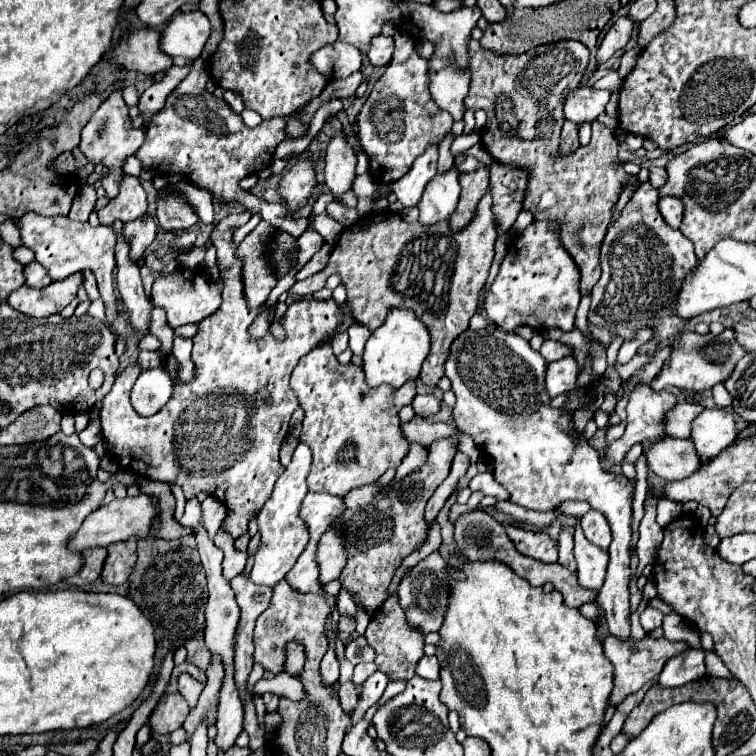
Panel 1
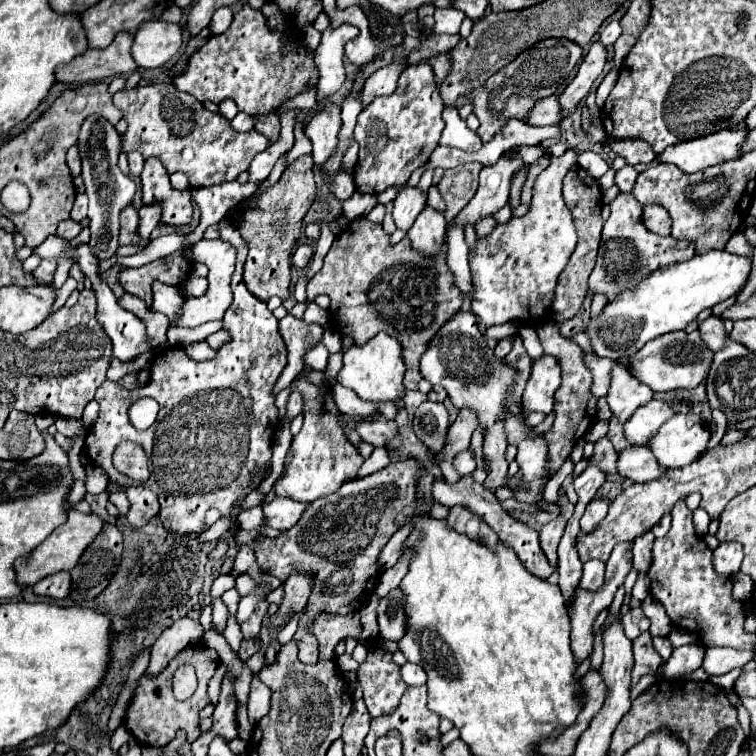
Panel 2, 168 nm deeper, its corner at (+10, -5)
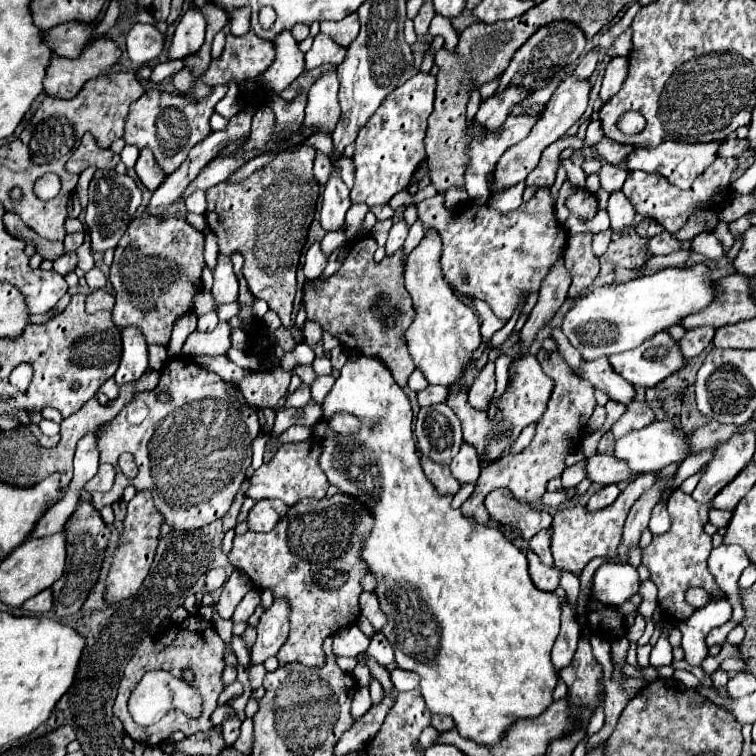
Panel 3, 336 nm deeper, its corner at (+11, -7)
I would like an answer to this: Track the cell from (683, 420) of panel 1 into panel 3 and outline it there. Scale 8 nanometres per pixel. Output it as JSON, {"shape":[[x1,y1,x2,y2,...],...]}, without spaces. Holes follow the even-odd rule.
{"shape":[[634,401,628,405,626,413,614,423,614,427,612,427,614,437,620,439,626,435,626,431,636,431,640,427,646,427,654,419,656,419,656,415,646,401]]}

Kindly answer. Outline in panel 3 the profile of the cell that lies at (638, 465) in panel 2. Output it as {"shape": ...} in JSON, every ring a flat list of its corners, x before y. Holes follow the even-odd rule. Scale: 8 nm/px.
{"shape":[[594,455,588,459,588,477,594,483,600,485,610,485,610,483,620,483,632,477,632,471,628,471,628,463,620,463,620,459,612,455]]}

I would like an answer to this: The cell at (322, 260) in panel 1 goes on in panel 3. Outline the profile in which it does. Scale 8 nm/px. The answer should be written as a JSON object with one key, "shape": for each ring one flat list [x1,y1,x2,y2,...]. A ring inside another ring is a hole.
{"shape":[[307,320,304,325,304,337,310,346,316,346,322,338,323,330,321,326,313,321]]}

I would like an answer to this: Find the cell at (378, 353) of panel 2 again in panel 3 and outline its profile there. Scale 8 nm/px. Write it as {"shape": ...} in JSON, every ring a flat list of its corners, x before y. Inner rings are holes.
{"shape":[[360,355,356,359,348,359,346,365,340,369,340,377,336,379,332,391,326,395,324,411,348,411,352,415,358,415,362,419,362,429,356,435,338,435,338,437,324,437,322,447,324,453,320,455,320,467,326,473,328,481,338,485,340,491,356,495,360,501,364,501,368,505,368,509,374,515,374,529,370,533,370,537,364,541,364,551,362,557,370,567,370,573,376,575,376,597,380,601,382,611,388,617,386,627,382,629,384,635,388,637,388,641,392,643,394,651,396,651,396,663,400,665,400,669,412,669,420,675,420,691,426,699,426,707,430,709,432,715,450,715,456,723,456,729,460,731,462,737,472,739,474,743,480,745,496,745,500,743,500,739,506,735,508,727,512,723,516,723,518,719,530,719,530,717,540,717,552,703,554,703,554,687,558,683,558,671,550,659,550,651,552,645,558,637,560,631,560,599,556,593,552,591,540,591,530,575,528,575,528,561,526,555,514,547,514,543,510,539,504,539,504,535,498,531,498,527,486,527,480,525,468,517,464,517,460,513,460,509,452,509,450,501,452,495,438,495,432,487,432,483,426,479,422,467,420,467,420,459,416,455,416,441,412,437,412,411,410,411,410,401,406,397,406,393,400,389,400,385,394,381,392,373,388,371,388,367,384,367,384,363,380,363,380,359,376,357,368,357,368,355]]}

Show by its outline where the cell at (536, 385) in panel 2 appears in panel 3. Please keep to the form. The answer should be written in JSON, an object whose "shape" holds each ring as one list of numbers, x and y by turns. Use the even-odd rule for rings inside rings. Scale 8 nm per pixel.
{"shape":[[524,355,522,359,514,361,510,365,512,369,512,389,506,391,500,399,498,399,498,413,494,417,494,421,490,421,486,417,486,411,474,411,468,401,466,401,466,389,454,389,448,397,448,405,452,407,452,411,458,415,460,423,462,423,462,433,464,433,464,441,474,445,478,449,478,455,488,449,490,459,498,459,502,457,512,441,518,437,518,433,530,425,536,423,540,419,540,415,544,415,544,407,550,399,552,393,552,379,548,379,538,363,538,359,534,355]]}

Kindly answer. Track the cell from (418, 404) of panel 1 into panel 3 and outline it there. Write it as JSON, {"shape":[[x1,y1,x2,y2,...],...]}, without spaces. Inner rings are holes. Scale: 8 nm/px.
{"shape":[[446,403,420,407,414,435,420,453,438,465,448,465,464,443,460,421]]}

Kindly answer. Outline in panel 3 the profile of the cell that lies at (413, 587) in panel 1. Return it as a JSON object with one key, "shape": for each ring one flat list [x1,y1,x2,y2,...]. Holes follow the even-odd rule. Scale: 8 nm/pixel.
{"shape":[[362,591,362,595,360,595,360,611,372,623,372,627,376,631,382,631,386,619,384,619,384,611,380,611,380,605,378,605,378,599,376,599,374,593]]}

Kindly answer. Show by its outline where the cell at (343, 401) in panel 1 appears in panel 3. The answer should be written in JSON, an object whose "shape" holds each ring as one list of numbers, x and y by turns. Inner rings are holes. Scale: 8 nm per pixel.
{"shape":[[310,435,308,439,298,443,282,445,272,457,272,461,264,463,254,471,250,479,250,489,246,495,254,499,280,499,286,505,298,503,300,499,322,499,330,483,324,471,320,469,320,463,318,463,320,453,322,453,322,441,316,435]]}

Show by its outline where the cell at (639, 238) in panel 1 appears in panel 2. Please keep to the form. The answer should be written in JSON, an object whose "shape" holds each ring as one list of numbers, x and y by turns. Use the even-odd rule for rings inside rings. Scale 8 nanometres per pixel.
{"shape":[[619,193,609,203,609,209,611,215,603,225,597,265,589,277,591,293,605,293,607,299,613,299,615,293,621,293,621,289,629,289,629,285,637,285,637,281,653,273,653,269,661,269,661,265,671,265,677,261,687,261,695,255,695,245,691,241,649,233,643,225,643,207,631,193]]}

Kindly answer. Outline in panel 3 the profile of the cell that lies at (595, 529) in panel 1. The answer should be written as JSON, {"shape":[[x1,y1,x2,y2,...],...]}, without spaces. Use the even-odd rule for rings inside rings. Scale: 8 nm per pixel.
{"shape":[[606,485,606,487,602,487,598,493,594,493,594,495,590,497,586,509,588,509,588,511,600,511,600,509,608,507,610,503,614,503,618,495,620,495,618,485]]}

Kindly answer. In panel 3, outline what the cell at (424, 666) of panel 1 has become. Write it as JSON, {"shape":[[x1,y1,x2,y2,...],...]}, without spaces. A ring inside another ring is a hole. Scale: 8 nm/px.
{"shape":[[394,669,392,673,392,683,396,687,396,691,412,691,418,687,420,679,414,671,404,671,404,669]]}

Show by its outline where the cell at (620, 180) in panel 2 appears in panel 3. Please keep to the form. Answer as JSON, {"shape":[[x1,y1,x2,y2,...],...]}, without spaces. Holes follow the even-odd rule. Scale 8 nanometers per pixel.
{"shape":[[604,163,602,169,600,169,600,187,608,193,614,193,614,191,620,191,626,177,628,177,628,169,622,167,622,165,610,165,610,163]]}

